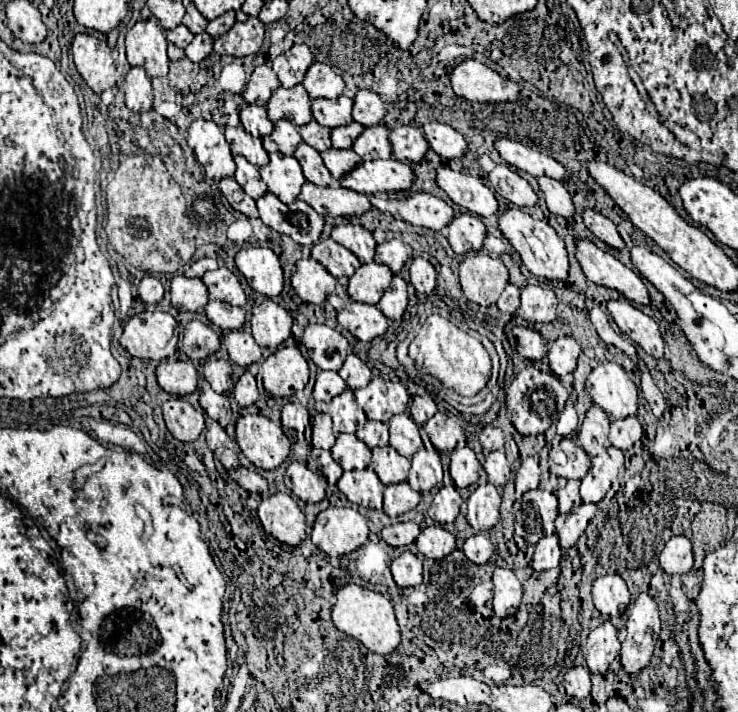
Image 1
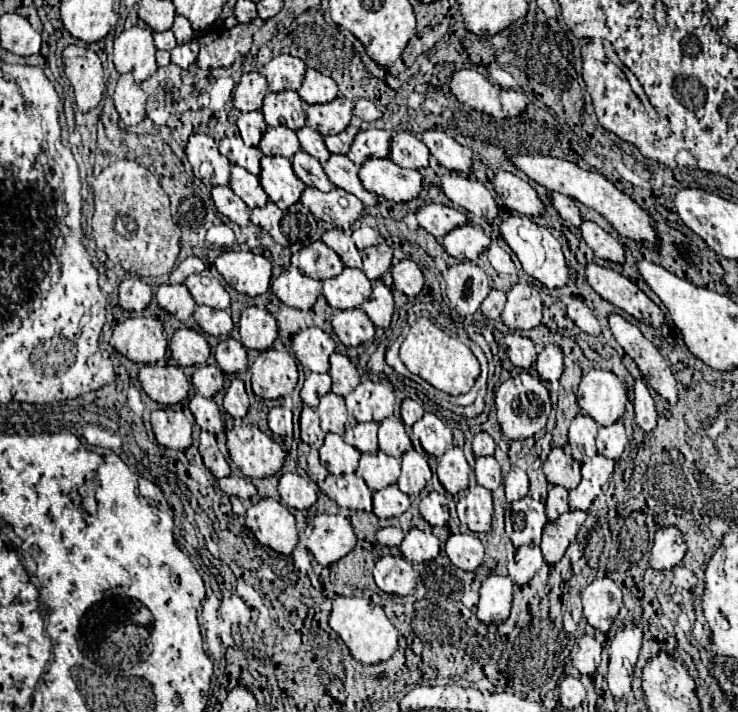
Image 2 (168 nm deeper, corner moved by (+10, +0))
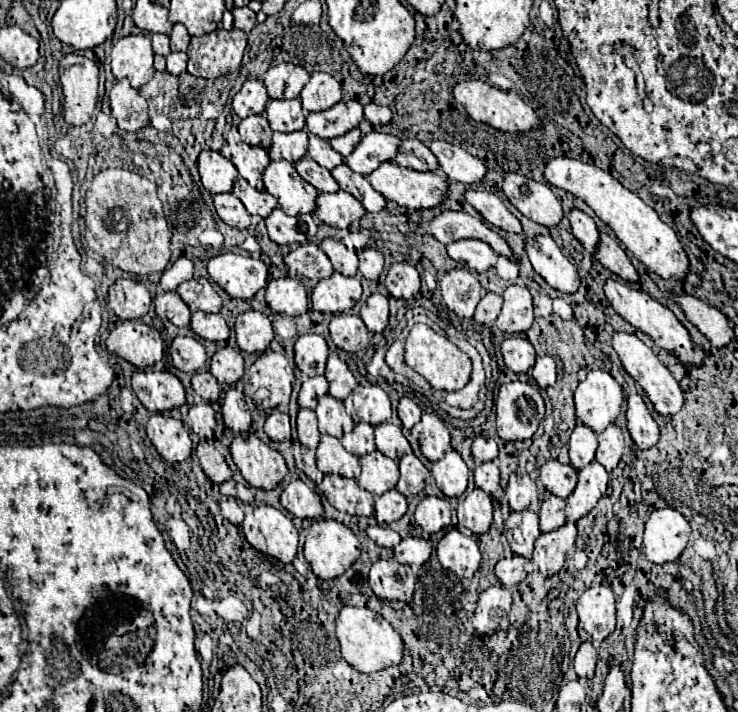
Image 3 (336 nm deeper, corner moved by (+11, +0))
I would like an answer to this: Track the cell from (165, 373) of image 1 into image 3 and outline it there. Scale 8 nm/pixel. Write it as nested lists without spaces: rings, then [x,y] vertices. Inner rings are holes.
[[[144,372],[132,374],[132,390],[150,412],[164,412],[178,408],[186,402],[182,382],[170,372]]]

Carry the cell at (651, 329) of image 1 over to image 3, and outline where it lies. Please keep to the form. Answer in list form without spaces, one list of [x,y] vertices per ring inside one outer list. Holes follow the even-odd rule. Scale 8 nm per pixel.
[[[616,332],[614,334],[614,340],[612,340],[612,346],[618,354],[618,358],[622,360],[622,366],[624,370],[642,386],[644,394],[648,396],[648,400],[654,404],[654,410],[662,416],[668,416],[668,414],[676,414],[680,412],[682,408],[682,390],[678,386],[678,382],[674,380],[672,372],[658,360],[658,356],[652,352],[652,348],[648,348],[642,340],[638,340],[634,334],[626,334],[626,332]]]

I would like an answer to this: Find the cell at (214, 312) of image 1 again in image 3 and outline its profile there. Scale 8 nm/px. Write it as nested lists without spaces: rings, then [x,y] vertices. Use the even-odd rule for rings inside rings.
[[[194,312],[190,320],[190,328],[204,340],[222,342],[228,338],[230,328],[222,314],[206,314],[206,312]]]

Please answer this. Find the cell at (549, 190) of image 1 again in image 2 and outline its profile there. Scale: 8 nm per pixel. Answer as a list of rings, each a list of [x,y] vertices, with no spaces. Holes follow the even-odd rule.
[[[549,192],[549,200],[551,200],[551,204],[555,206],[555,210],[559,212],[559,216],[561,216],[563,220],[571,222],[573,226],[579,226],[579,224],[581,224],[581,216],[579,216],[579,210],[577,210],[573,198],[563,196],[563,194],[559,194],[559,192]]]

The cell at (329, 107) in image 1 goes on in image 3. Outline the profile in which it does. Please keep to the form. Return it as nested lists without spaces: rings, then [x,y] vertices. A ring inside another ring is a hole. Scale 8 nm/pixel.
[[[348,100],[334,104],[324,112],[310,112],[306,116],[306,128],[314,136],[330,140],[350,132],[352,128],[358,128],[362,118],[364,118],[362,104],[356,100]]]

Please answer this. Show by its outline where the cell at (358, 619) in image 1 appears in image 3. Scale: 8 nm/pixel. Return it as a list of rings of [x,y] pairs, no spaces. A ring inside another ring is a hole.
[[[344,606],[336,620],[336,638],[340,642],[344,660],[358,672],[370,674],[370,672],[378,672],[402,662],[404,642],[400,634],[390,626],[390,622],[386,622],[380,614],[372,612],[370,608]]]

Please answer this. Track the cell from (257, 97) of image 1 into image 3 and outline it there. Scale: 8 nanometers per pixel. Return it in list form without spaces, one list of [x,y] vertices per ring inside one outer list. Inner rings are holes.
[[[246,80],[242,90],[234,96],[232,108],[240,118],[250,114],[262,114],[268,102],[268,92],[260,80]]]

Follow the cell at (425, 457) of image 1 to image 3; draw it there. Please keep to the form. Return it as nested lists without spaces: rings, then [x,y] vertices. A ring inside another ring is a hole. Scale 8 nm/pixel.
[[[406,454],[400,458],[400,480],[396,484],[396,490],[410,500],[424,490],[426,476],[426,466],[414,454]]]

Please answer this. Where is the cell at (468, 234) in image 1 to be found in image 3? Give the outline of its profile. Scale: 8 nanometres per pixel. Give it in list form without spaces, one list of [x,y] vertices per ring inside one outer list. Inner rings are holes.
[[[456,240],[448,244],[448,256],[472,272],[486,272],[496,264],[496,252],[480,240]]]

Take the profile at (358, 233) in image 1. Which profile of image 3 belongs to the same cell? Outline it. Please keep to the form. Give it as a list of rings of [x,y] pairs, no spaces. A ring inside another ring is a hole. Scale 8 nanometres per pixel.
[[[326,238],[326,240],[322,240],[320,248],[330,258],[336,272],[340,272],[344,276],[356,276],[358,274],[358,258],[342,242]]]

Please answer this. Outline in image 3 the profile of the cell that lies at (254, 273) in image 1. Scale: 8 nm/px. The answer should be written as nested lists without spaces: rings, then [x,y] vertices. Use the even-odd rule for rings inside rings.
[[[224,252],[210,258],[206,270],[208,270],[208,276],[232,298],[252,298],[258,290],[266,288],[266,282],[268,282],[268,268],[262,260],[234,254],[234,252]]]

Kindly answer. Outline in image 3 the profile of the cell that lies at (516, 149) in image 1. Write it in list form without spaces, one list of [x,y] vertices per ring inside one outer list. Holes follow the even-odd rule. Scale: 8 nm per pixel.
[[[562,156],[562,158],[554,158],[546,164],[544,178],[552,186],[572,192],[576,198],[584,200],[594,210],[594,214],[614,230],[618,240],[660,278],[682,282],[690,274],[690,262],[688,262],[688,256],[686,256],[676,232],[658,218],[654,208],[650,208],[634,192],[624,188],[610,172],[600,170],[594,164],[584,164],[580,160]]]

